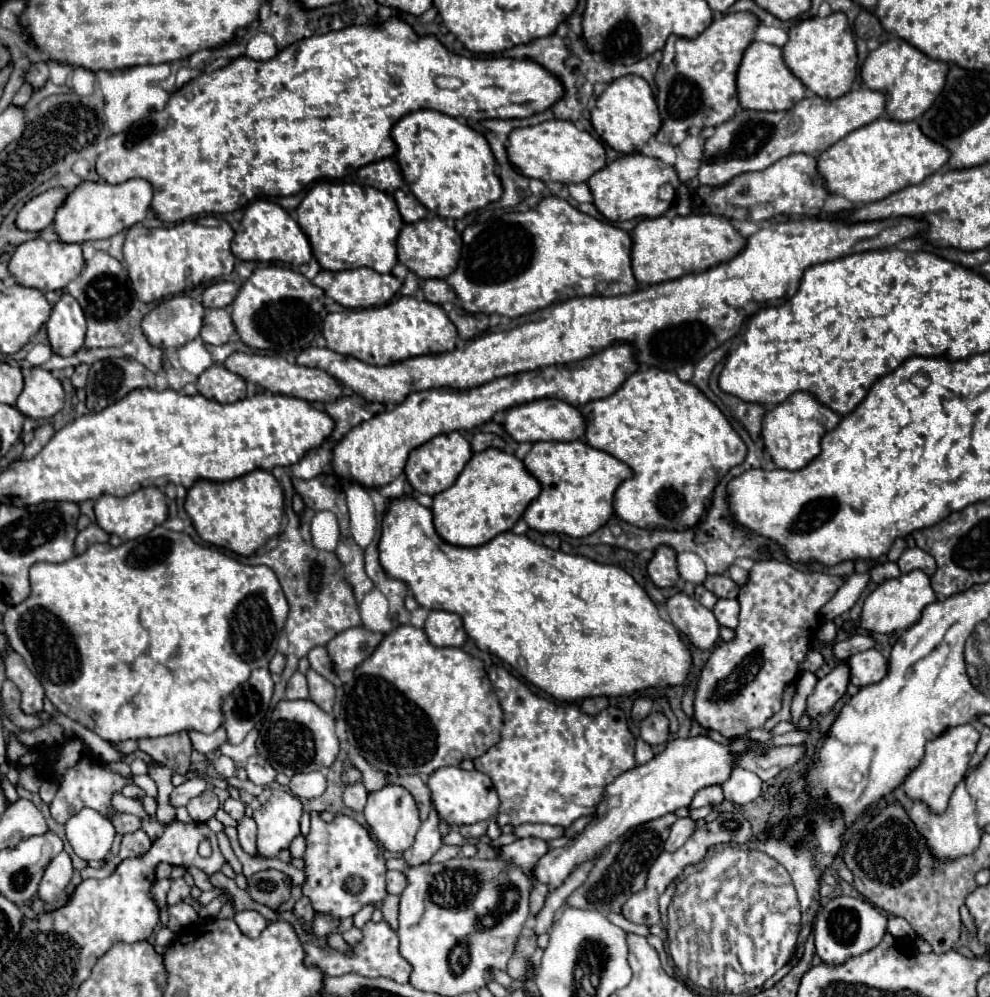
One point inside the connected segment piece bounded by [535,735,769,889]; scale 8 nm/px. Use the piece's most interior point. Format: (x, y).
(669, 781)

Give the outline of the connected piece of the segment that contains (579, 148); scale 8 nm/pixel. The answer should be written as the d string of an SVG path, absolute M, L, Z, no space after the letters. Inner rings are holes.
M545 121L533 127L513 129L507 153L509 161L521 175L541 181L561 181L565 185L589 181L595 171L605 167L607 159L605 147L587 131L579 131L572 121Z

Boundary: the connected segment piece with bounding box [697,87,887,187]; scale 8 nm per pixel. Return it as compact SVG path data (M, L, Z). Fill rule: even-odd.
M859 87L839 99L821 99L817 95L805 97L789 111L739 111L727 123L719 125L715 135L707 139L697 179L701 179L701 185L717 187L727 183L735 175L767 169L781 157L793 153L819 155L851 131L883 117L885 105L887 99L881 91Z

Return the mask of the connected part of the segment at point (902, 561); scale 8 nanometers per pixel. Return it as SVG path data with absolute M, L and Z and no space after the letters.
M919 547L905 549L903 555L899 557L897 565L899 565L901 573L909 573L909 571L915 571L915 569L921 569L927 575L935 573L935 559L927 551L923 551Z

